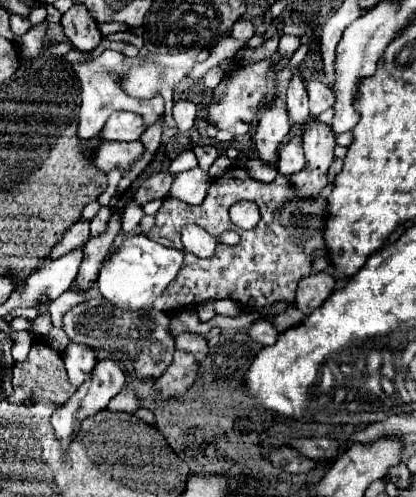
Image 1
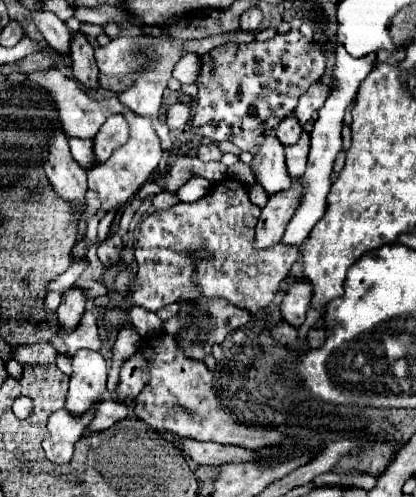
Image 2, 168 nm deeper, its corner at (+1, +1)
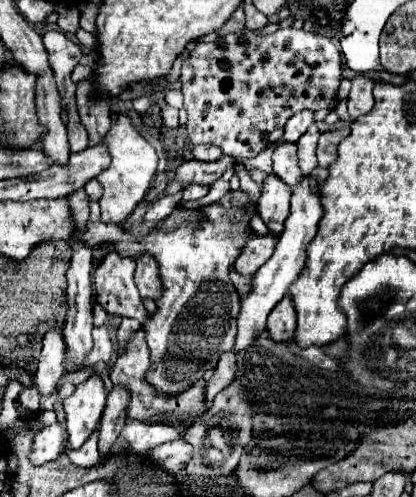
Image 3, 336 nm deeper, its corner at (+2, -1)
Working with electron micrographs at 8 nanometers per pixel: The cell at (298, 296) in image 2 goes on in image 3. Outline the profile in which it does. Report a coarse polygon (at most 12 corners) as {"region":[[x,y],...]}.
{"region":[[285,296],[267,318],[273,340],[295,336],[297,314]]}

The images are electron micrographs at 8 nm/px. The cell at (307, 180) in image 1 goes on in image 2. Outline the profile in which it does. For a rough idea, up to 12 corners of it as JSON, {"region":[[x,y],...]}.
{"region":[[300,184],[268,200],[256,224],[256,250],[282,240]]}

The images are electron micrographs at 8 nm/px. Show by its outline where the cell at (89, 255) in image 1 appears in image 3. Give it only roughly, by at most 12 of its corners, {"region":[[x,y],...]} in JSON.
{"region":[[61,328],[43,338],[35,384],[51,394],[65,372],[65,338]]}

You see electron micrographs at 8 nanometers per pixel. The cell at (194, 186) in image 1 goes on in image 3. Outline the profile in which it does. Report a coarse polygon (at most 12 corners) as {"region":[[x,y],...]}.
{"region":[[183,188],[183,200],[199,200],[209,188]]}

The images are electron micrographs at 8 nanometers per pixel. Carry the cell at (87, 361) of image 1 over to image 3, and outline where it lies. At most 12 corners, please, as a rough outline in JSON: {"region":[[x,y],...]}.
{"region":[[93,374],[63,400],[69,448],[99,426],[107,390]]}

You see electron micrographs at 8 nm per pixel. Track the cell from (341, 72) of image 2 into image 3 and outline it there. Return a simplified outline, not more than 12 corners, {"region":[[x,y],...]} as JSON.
{"region":[[321,182],[293,186],[291,212],[273,256],[241,300],[237,342],[247,348],[303,270],[315,238]]}

